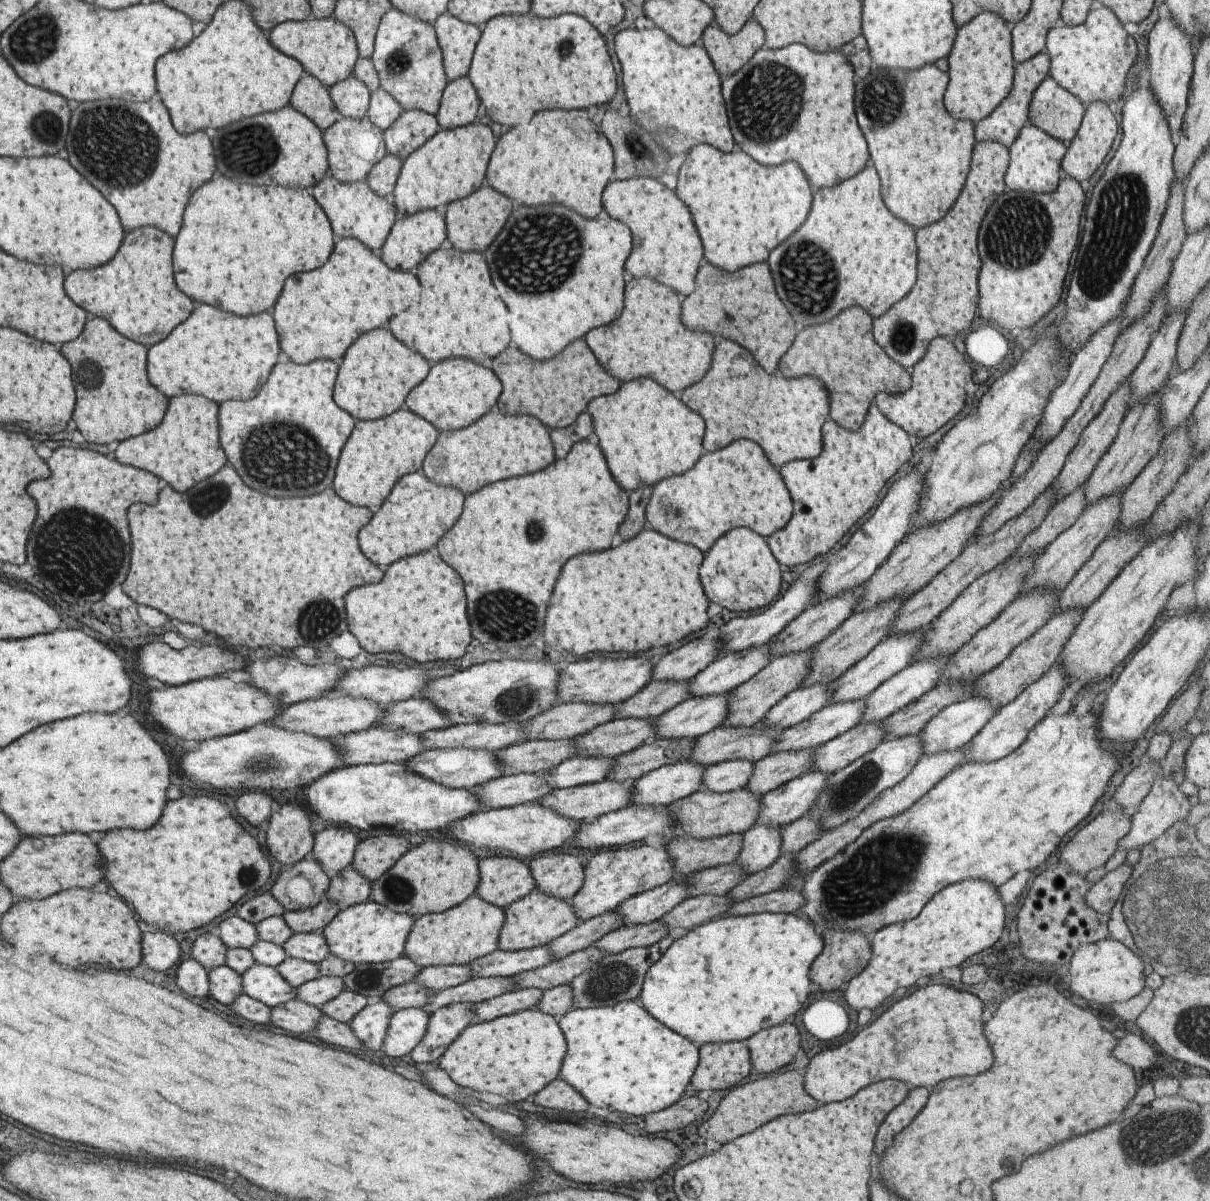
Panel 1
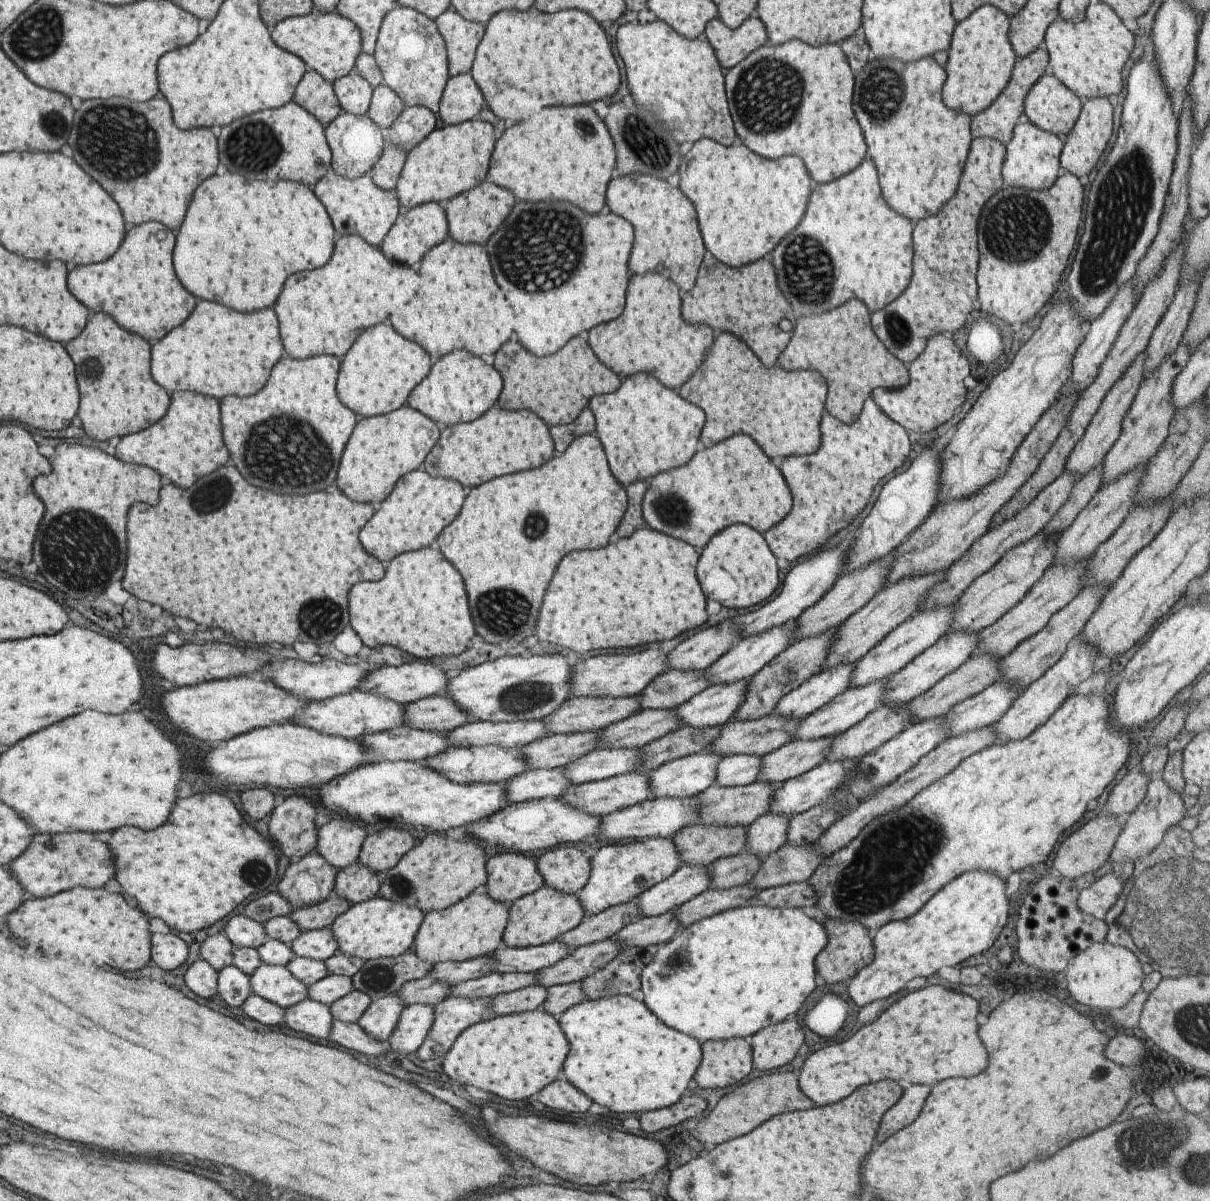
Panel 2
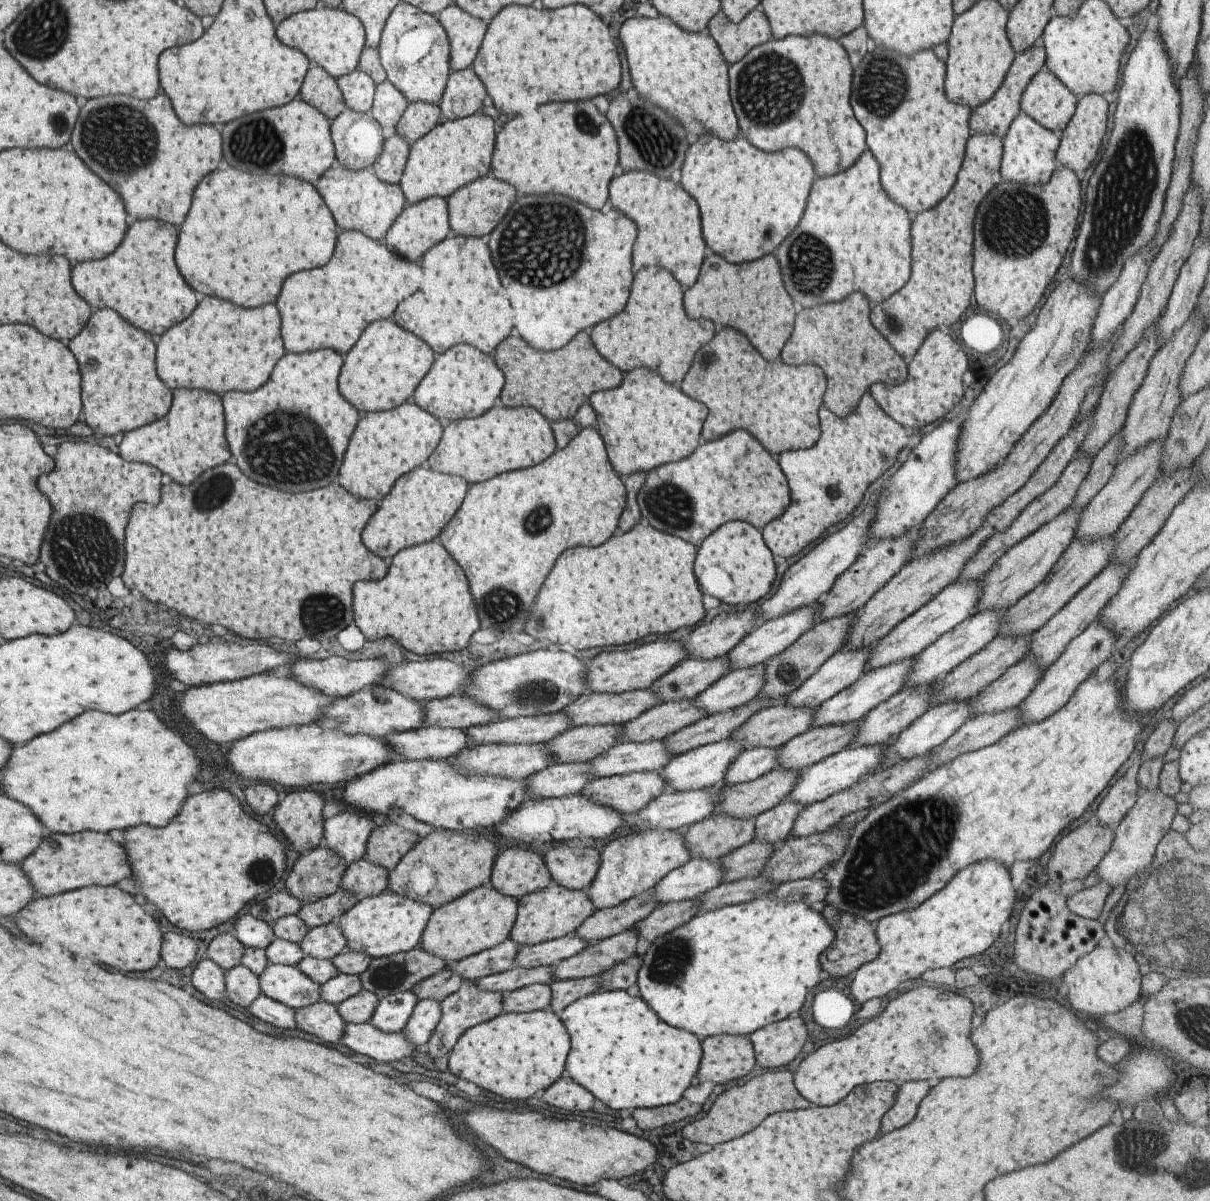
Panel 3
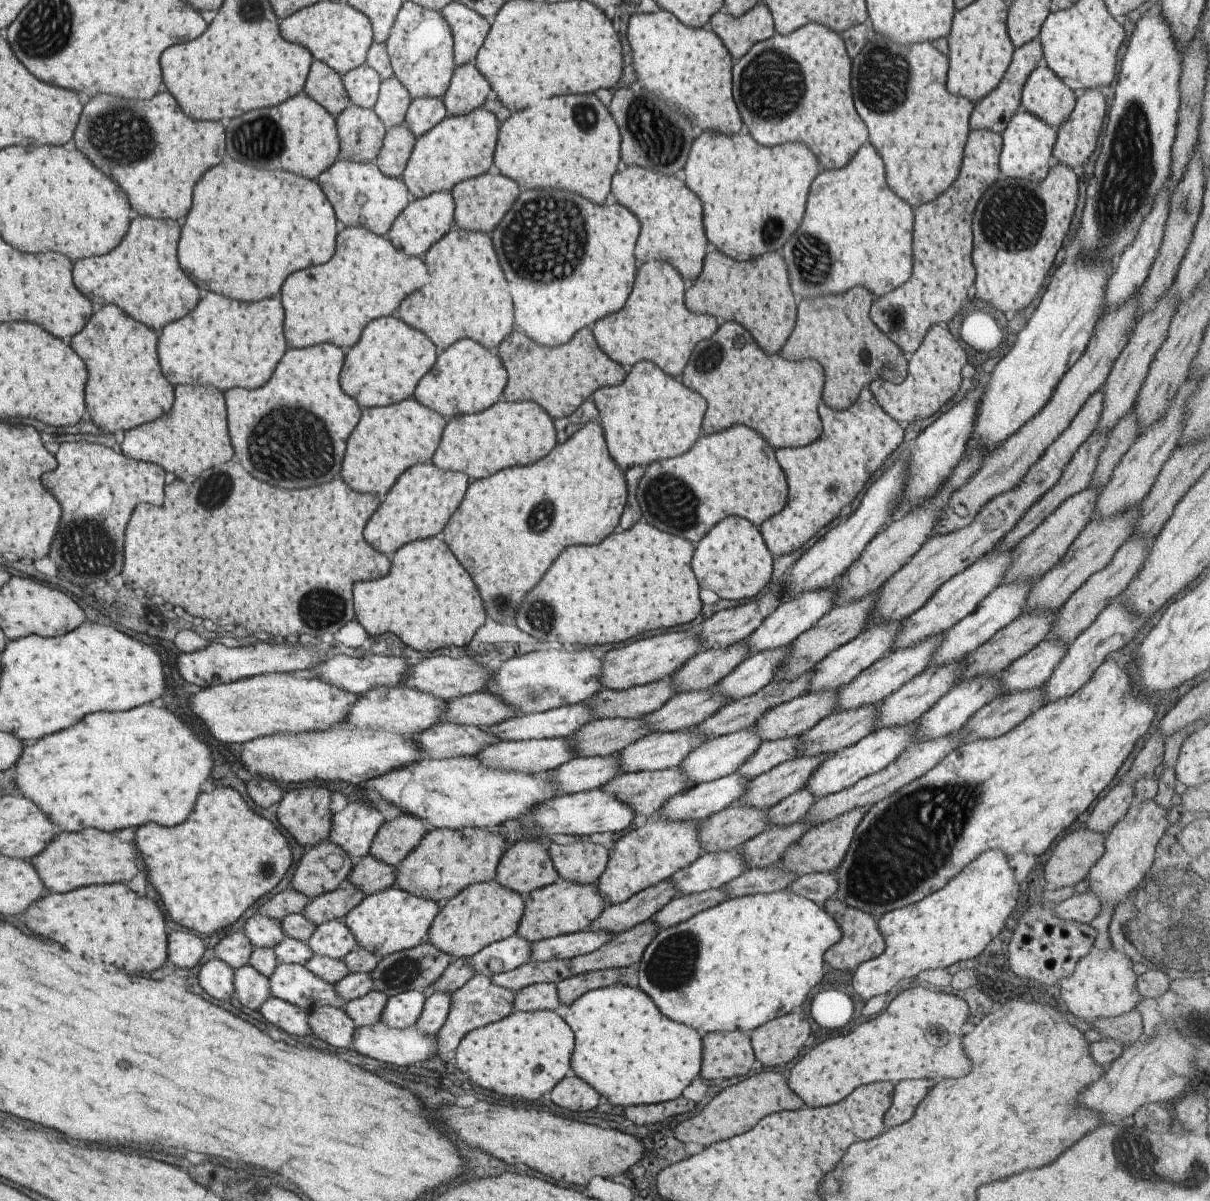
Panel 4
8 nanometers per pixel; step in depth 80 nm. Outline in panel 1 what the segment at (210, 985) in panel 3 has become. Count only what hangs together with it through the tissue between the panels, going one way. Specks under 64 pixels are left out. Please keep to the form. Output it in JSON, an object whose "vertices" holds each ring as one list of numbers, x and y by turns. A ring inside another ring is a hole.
{"vertices":[[193,959,183,960,176,966,175,984,183,994,191,994,191,998,203,999,209,992,209,974,199,963]]}

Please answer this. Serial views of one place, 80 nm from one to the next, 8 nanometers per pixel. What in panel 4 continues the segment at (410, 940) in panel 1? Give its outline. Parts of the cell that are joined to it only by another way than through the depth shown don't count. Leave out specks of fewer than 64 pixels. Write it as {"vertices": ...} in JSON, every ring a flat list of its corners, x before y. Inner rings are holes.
{"vertices":[[494,880,488,883,473,883,440,905,438,913,428,926,425,941,437,950,450,954,454,959,466,959,487,945,515,935,523,909,522,896,499,886]]}

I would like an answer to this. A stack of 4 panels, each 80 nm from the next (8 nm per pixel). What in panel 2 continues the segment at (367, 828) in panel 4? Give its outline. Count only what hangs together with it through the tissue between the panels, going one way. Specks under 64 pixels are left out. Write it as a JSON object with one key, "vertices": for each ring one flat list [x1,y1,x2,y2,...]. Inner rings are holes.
{"vertices":[[333,816,328,824,319,827,317,854,336,870,357,862,358,852,366,838,363,825,343,816]]}

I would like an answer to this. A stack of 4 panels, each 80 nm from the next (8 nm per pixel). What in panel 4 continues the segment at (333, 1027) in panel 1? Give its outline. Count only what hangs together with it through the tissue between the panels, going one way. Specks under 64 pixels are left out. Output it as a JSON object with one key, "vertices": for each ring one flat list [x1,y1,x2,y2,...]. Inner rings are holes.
{"vertices":[[381,1022,371,1026,361,1025,354,1028,351,1045,354,1052,375,1058,375,1060,385,1062,385,1064,393,1064,393,1066,413,1065,415,1062,421,1062,421,1060,437,1054,435,1037,421,1033,413,1025,404,1029,389,1028]]}

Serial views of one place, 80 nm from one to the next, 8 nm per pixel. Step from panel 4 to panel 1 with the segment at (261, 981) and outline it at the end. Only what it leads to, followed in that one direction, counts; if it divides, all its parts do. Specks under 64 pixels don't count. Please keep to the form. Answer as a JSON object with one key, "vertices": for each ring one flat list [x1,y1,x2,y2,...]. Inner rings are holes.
{"vertices":[[224,964,212,968,208,974,210,984,208,994,221,1004,231,1005,242,992,240,974]]}

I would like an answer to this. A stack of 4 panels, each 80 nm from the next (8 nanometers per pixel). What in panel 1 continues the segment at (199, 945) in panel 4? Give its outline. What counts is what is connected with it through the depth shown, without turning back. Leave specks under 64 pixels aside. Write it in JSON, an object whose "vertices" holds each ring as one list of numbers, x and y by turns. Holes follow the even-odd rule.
{"vertices":[[144,932,142,938,143,964,147,968,165,971,177,962,179,946,171,936,163,932,155,932,155,934]]}

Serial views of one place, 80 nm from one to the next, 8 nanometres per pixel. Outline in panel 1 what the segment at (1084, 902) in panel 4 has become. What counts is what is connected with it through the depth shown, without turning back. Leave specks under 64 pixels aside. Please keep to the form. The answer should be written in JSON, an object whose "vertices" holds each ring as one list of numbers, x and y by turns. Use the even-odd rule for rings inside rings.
{"vertices":[[1121,863,1114,870,1107,872,1086,890,1085,904,1095,912,1109,913,1131,876,1131,871,1131,865]]}

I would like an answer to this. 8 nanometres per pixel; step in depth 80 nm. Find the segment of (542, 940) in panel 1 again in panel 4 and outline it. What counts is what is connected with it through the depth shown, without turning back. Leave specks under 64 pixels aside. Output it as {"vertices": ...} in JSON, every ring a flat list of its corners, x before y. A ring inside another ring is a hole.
{"vertices":[[557,879,550,885,532,890,522,896,524,909,516,926,516,934,530,943,583,931,605,908,595,884,578,885]]}

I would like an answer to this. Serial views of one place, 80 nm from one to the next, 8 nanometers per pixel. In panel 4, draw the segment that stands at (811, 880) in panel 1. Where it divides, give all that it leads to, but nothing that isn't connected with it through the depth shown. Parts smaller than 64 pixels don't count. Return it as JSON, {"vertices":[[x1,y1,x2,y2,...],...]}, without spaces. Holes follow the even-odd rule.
{"vertices":[[1105,661,1093,671,1091,678,1088,678,1088,681,1078,691,1075,691,1068,697,1060,698,1058,701,1041,706,1041,708,1029,714,1028,717,1025,717,1019,724,1016,724,1009,732,1006,732,999,738,981,739,953,748,951,752,947,753,923,776,904,784,897,792,867,808,853,831,848,851,841,859,836,870,832,872,836,882,835,897,848,907,878,918,889,911,916,903,928,894,939,890,957,872,964,866,967,866,975,856,986,850,991,850,991,848,1002,851,1007,858,1013,856,1015,852,1031,854,1034,857,1043,854,1051,846,1051,842,1057,836,1061,836,1061,832,1067,826,1071,826,1077,816,1083,814,1087,810,1087,806,1099,796,1099,792,1113,780,1115,772,1119,770,1119,766,1127,758,1127,754,1133,750,1135,742,1147,732,1147,728,1149,728,1149,724,1151,724,1155,714,1153,712,1155,704,1155,700,1143,697,1129,686,1129,678,1123,667,1119,668,1116,663]]}

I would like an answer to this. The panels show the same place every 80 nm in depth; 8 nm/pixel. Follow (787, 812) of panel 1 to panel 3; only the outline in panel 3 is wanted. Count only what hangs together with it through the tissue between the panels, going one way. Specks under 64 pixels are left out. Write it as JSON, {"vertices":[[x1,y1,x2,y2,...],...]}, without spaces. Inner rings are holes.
{"vertices":[[886,744,867,745,864,747,845,748,834,755,825,757,799,772,794,785,785,796,785,800,805,806,823,800,843,789,848,789,867,774,875,772,879,761,882,762,882,756,885,751]]}

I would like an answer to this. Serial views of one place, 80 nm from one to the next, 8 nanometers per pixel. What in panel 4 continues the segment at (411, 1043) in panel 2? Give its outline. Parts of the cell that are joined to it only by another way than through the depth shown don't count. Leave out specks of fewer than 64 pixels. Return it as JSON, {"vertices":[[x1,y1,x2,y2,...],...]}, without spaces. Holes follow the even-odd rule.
{"vertices":[[434,992,425,997,422,1009,413,1026,423,1034,434,1036,444,1023,449,1001,450,994,445,992]]}

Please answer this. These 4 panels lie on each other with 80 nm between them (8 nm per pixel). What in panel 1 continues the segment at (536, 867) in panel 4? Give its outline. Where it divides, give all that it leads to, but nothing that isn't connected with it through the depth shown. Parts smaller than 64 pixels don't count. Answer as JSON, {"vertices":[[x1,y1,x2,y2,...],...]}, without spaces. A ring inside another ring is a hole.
{"vertices":[[493,856,479,859,478,875,475,894,501,910,535,888,528,866,517,858]]}

